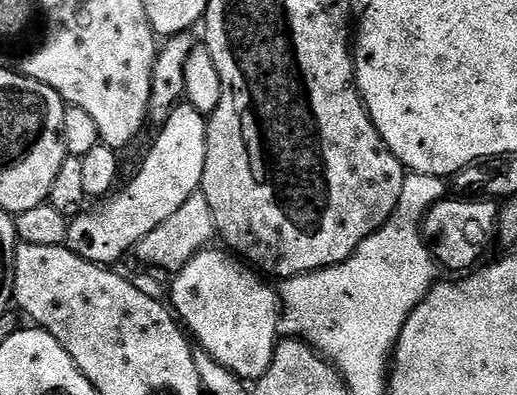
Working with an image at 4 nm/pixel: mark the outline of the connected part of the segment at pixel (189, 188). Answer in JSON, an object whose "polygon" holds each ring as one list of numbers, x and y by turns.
{"polygon":[[182,102,178,107,173,108,168,119,160,125,159,132,162,133,155,138,154,145,147,150,146,157,142,160,142,169,126,185,123,183,103,203,107,203,103,208,98,208,95,212,83,210,70,220,65,247,72,249,77,256,82,256,88,262,99,266,117,265,114,263,125,252,133,253,137,249,140,238,144,238,144,234,152,234,152,230,156,230,160,222,172,218,172,214,176,214,176,210,180,210,180,206,184,206,184,202,188,202,188,198,192,198,192,194,201,189,206,157,206,121,207,117,202,116,200,110,196,110,188,103]]}

